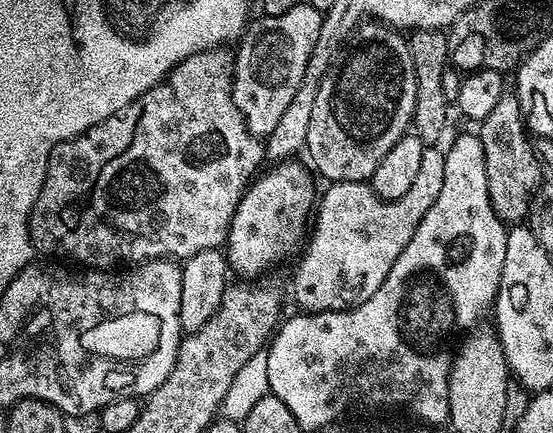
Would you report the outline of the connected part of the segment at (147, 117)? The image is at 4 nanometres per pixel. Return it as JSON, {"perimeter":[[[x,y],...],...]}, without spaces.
{"perimeter":[[[214,47],[204,49],[187,59],[183,59],[155,87],[151,87],[143,95],[139,95],[127,107],[123,107],[115,115],[103,119],[103,123],[93,125],[79,136],[61,141],[51,151],[49,166],[45,172],[45,182],[39,191],[37,201],[33,204],[33,212],[29,214],[29,237],[33,240],[33,248],[38,254],[50,253],[50,258],[70,257],[78,261],[78,266],[92,267],[97,271],[105,271],[117,267],[120,261],[125,263],[144,263],[162,259],[184,259],[199,251],[221,249],[228,239],[229,224],[235,215],[237,205],[245,196],[245,190],[254,180],[255,174],[262,168],[263,145],[253,132],[245,125],[239,107],[233,102],[233,63],[235,60],[228,48]]]}

